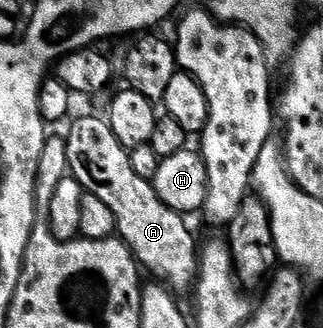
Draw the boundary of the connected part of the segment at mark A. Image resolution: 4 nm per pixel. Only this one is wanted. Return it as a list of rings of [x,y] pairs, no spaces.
[[[102,116],[99,117],[79,117],[75,122],[70,122],[71,130],[65,133],[67,139],[67,154],[69,163],[67,164],[70,176],[78,179],[81,187],[86,192],[97,195],[97,199],[104,201],[113,211],[116,234],[131,248],[131,254],[139,262],[144,270],[152,273],[156,282],[162,283],[176,295],[182,293],[190,294],[195,288],[195,278],[199,276],[199,251],[200,246],[195,245],[195,237],[191,234],[191,229],[187,226],[188,218],[182,213],[173,211],[157,195],[152,182],[141,179],[141,175],[136,175],[133,171],[131,154],[121,143],[117,143],[117,135],[109,127],[109,123]]]

